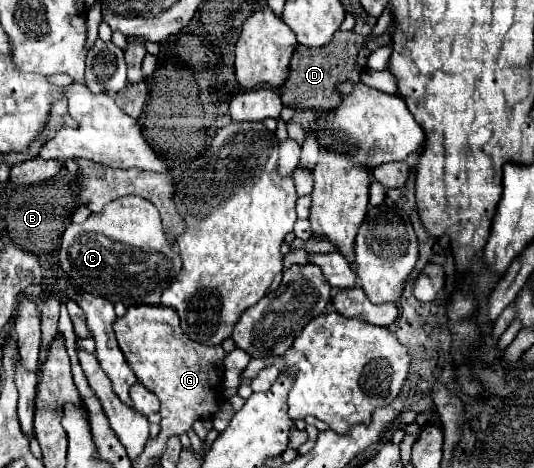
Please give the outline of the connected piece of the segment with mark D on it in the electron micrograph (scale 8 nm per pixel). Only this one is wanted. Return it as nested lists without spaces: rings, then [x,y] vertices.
[[[337,31],[333,41],[313,49],[313,47],[297,47],[295,57],[289,67],[289,79],[279,89],[279,95],[285,105],[293,105],[297,109],[313,107],[313,109],[335,109],[341,103],[341,93],[337,91],[337,83],[359,83],[359,51],[363,51],[367,37],[355,31]]]

